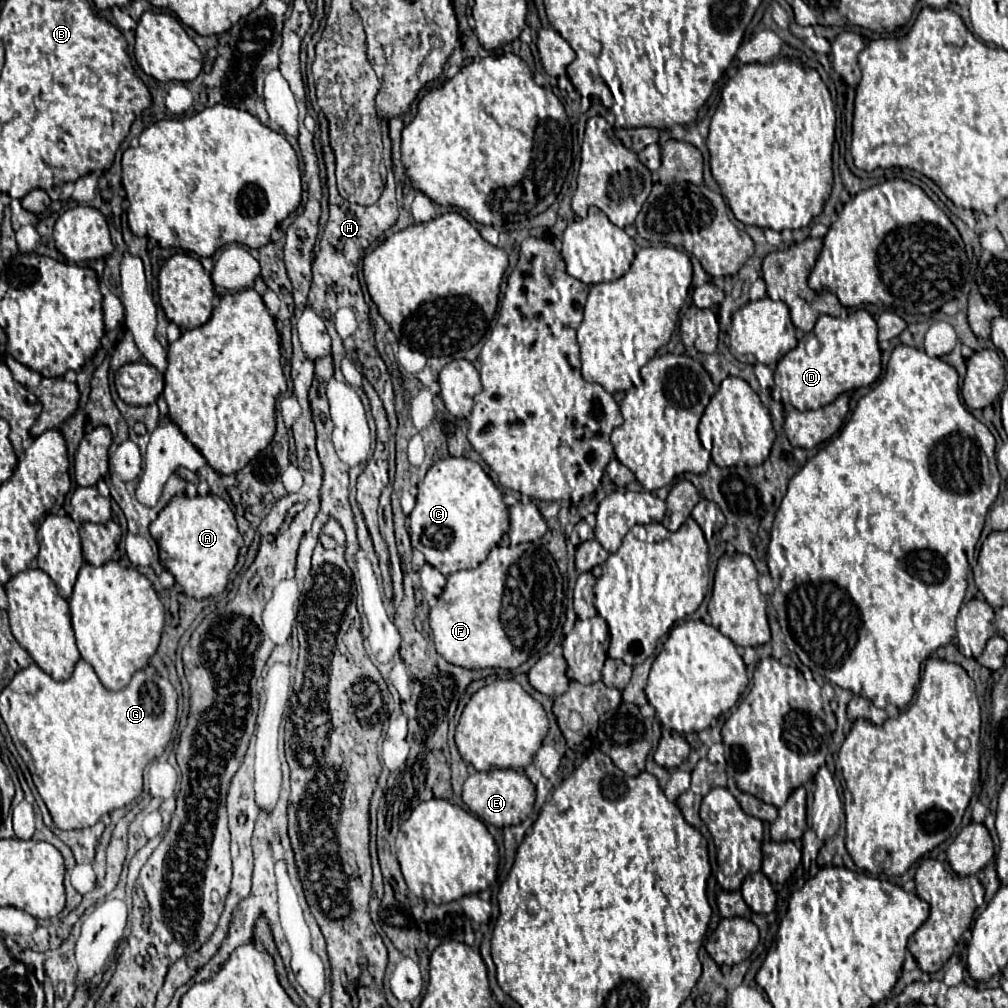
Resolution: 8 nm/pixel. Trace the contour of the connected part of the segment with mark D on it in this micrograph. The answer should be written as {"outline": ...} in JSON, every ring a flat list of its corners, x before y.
{"outline":[[857,310,847,318,821,316,808,333,808,354,805,340,795,350,785,354,775,368,773,400,797,410,821,408,839,394,861,386,871,386,881,374,881,352,877,346,877,324,865,310]]}

